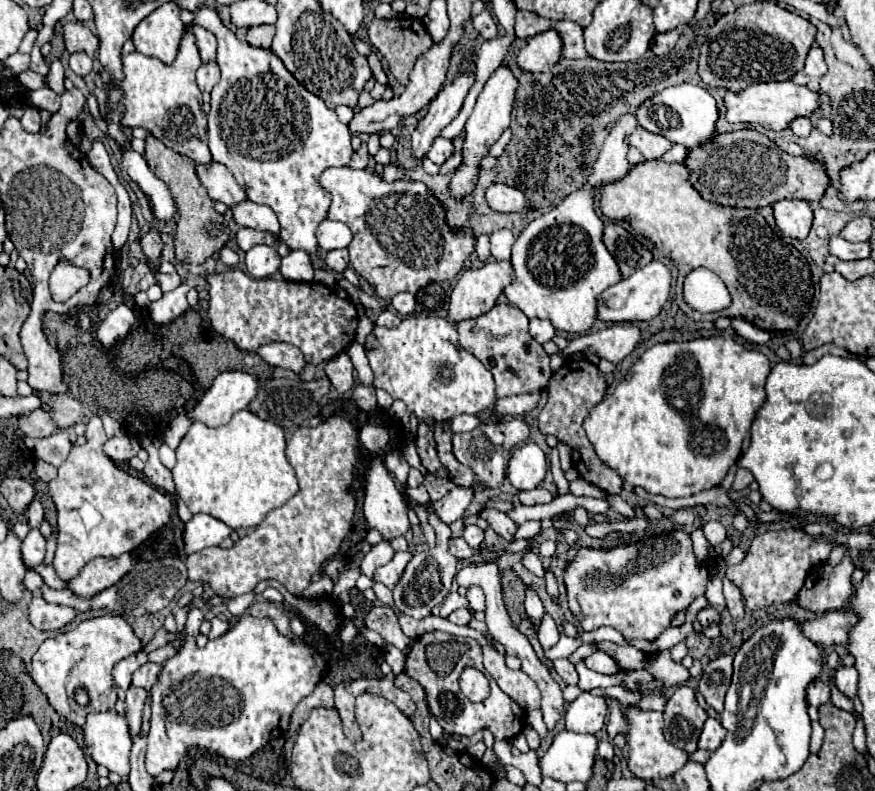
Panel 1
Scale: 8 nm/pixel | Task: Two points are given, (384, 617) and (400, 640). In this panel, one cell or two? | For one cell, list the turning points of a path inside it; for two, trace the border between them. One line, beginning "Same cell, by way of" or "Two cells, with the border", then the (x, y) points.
Same cell, by way of (389, 632)

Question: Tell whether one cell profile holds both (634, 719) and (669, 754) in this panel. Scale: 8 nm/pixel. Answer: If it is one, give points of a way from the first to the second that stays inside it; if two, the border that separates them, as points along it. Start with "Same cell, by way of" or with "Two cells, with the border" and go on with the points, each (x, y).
Same cell, by way of (654, 743)

